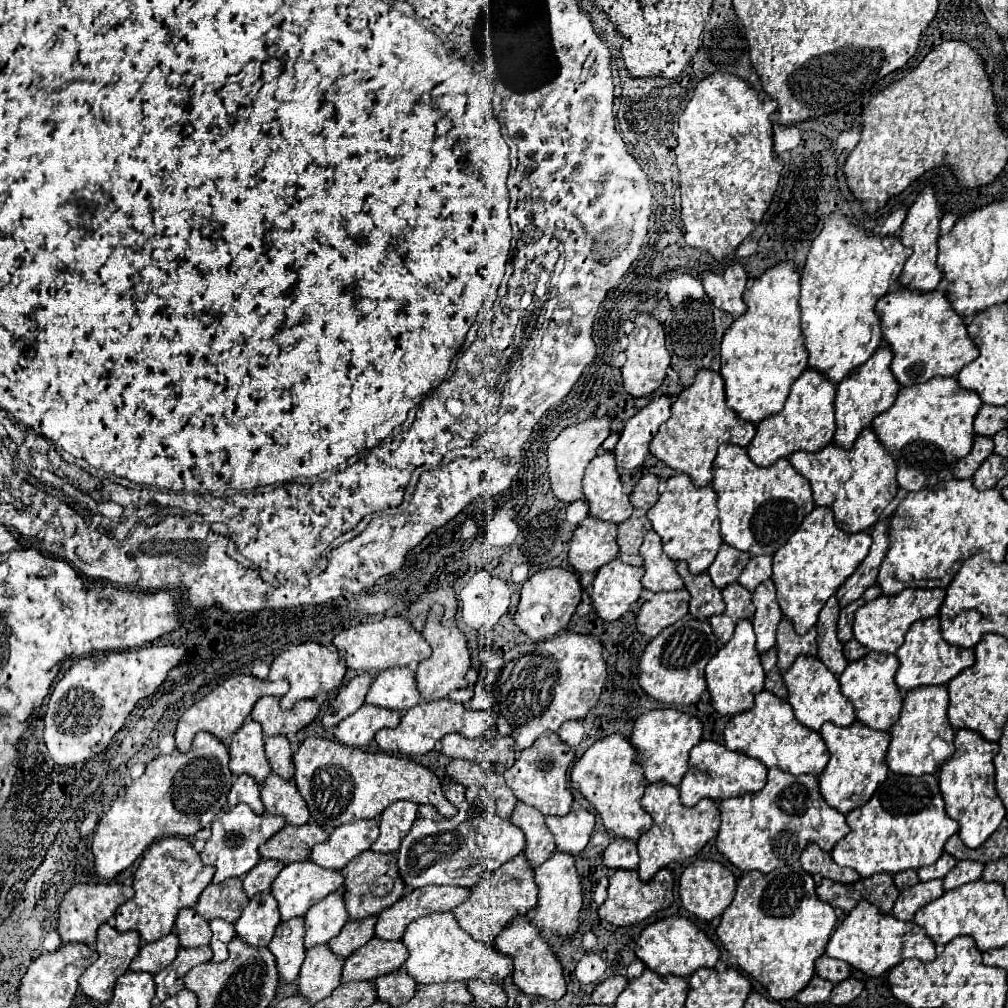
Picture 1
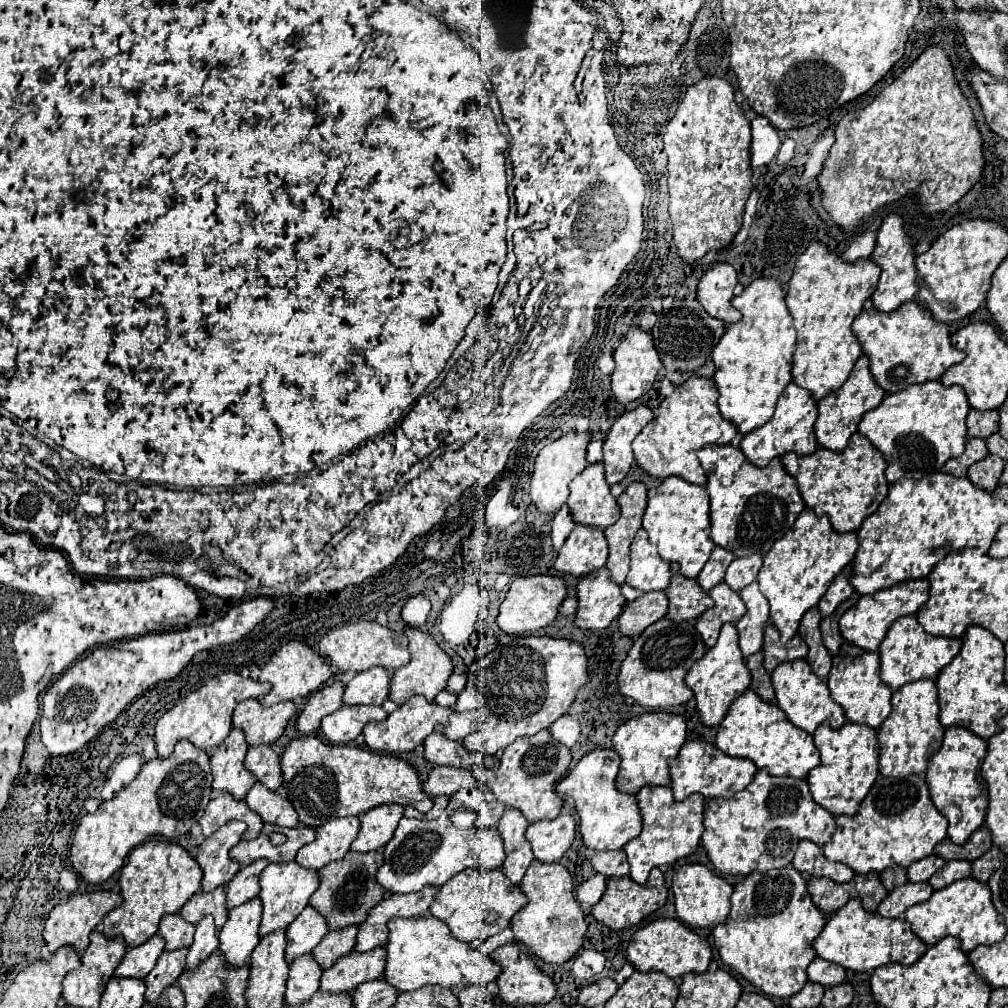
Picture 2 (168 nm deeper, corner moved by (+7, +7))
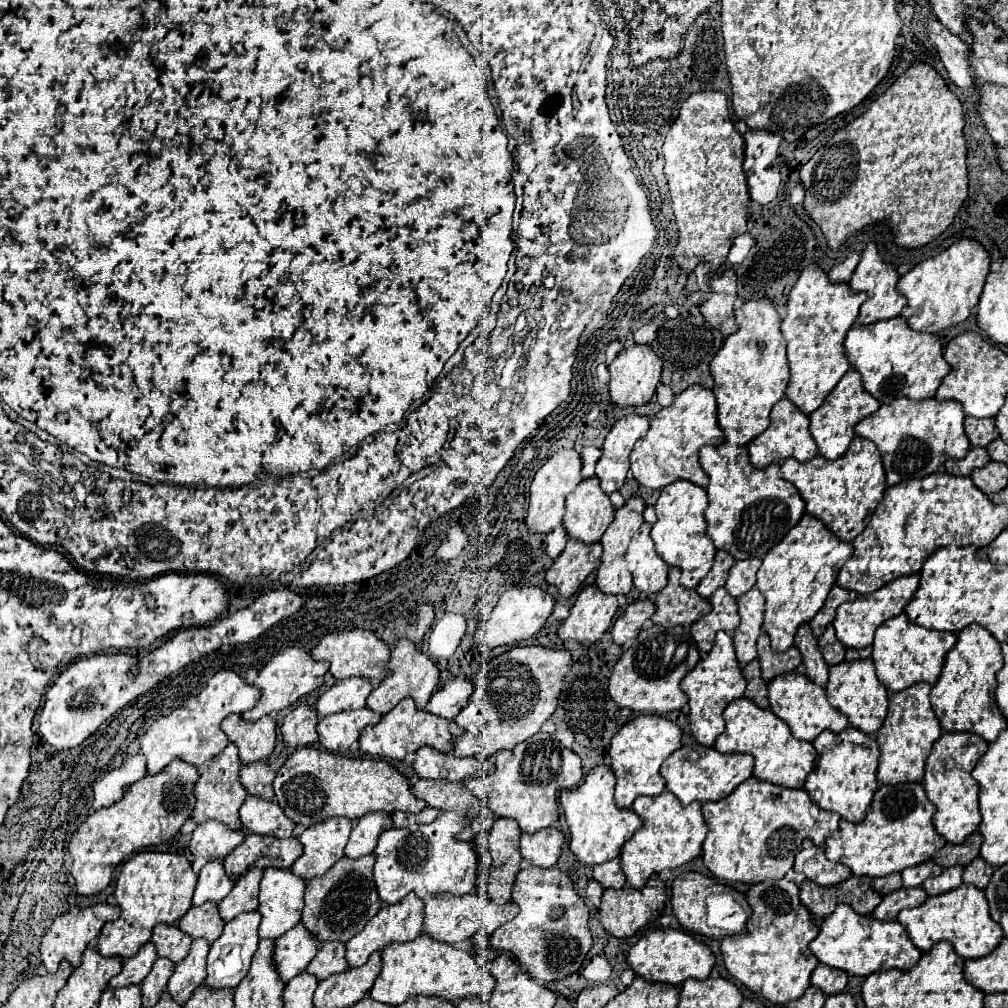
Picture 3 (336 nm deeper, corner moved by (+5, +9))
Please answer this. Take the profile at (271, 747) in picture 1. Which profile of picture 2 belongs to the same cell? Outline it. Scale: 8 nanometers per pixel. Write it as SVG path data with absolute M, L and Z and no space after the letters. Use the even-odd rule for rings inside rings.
M267 745L249 747L245 757L245 767L257 777L257 781L261 781L271 791L279 789L283 781L283 773L279 765L279 755L271 747Z

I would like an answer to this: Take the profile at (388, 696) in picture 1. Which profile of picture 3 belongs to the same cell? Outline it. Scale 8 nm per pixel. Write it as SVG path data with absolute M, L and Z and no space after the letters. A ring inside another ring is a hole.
M351 677L351 679L337 681L313 701L313 711L319 717L325 717L347 709L361 709L365 707L365 701L371 691L373 691L373 685L367 679Z

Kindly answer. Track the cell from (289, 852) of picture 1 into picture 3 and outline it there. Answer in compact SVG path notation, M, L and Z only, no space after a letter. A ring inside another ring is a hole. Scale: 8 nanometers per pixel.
M247 835L245 841L231 855L225 857L223 867L225 873L233 879L239 879L251 867L289 869L301 855L301 851L303 851L301 843L295 837L277 839L277 837Z

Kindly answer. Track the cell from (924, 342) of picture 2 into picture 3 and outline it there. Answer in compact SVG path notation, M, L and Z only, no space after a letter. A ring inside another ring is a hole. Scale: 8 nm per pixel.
M901 317L873 323L869 327L853 325L845 339L845 355L851 367L861 373L865 391L881 405L891 403L897 397L913 401L935 397L943 377L951 371L949 363L943 359L941 343L929 333L915 333Z

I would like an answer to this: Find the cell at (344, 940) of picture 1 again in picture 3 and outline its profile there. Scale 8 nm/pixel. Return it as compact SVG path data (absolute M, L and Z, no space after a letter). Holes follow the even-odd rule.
M339 941L323 943L307 967L307 971L313 973L313 977L317 981L327 979L329 975L335 975L335 973L347 971L347 969L349 969L349 965L345 961L345 945Z

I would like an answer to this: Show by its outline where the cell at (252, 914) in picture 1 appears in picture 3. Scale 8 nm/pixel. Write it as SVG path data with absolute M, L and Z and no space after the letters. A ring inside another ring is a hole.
M253 911L253 913L241 913L231 923L225 923L223 935L211 945L211 951L207 957L205 985L209 989L235 989L241 983L241 979L247 975L249 965L251 965L251 957L257 951L259 919L261 919L261 915L257 911Z

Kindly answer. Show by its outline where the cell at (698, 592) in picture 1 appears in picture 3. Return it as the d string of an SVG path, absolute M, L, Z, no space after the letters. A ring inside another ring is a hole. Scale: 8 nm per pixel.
M671 567L667 587L659 591L653 599L655 613L651 621L655 625L689 627L691 623L695 623L697 619L705 617L711 611L711 603L707 599L703 599L697 591L679 585L679 575L681 571L677 567Z

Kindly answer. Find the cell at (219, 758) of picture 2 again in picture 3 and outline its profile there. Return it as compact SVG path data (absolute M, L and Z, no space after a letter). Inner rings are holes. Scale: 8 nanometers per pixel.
M229 743L221 755L213 757L209 761L207 767L201 769L201 775L195 783L195 809L191 811L191 819L201 825L209 819L215 819L215 821L221 821L225 823L227 827L231 829L241 829L241 821L239 821L239 807L243 805L245 797L247 797L247 791L245 787L239 783L239 767L241 767L241 761L239 761L239 755L237 755L237 747L233 743Z

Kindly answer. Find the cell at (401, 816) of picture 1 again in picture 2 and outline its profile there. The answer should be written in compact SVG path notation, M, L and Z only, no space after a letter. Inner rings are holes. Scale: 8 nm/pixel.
M377 805L361 815L361 831L351 845L353 851L377 851L395 833L395 825L403 817L403 805Z

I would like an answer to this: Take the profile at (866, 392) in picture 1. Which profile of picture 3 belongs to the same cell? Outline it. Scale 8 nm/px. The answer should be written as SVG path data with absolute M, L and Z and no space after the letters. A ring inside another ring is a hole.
M849 369L843 375L843 379L837 383L837 387L827 395L827 399L823 401L823 405L809 415L809 421L811 421L809 423L809 431L811 431L811 435L813 435L815 443L817 443L819 455L823 455L825 459L839 459L847 451L851 439L855 437L853 427L861 419L873 415L877 409L879 409L879 401L875 397L871 397L863 389L861 375L855 369Z

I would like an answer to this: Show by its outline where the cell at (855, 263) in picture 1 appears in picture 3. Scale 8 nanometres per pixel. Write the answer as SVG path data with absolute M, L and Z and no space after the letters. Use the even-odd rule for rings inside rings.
M817 265L805 267L795 287L791 289L787 301L787 315L781 323L781 333L787 341L787 359L791 369L789 389L785 395L805 415L819 409L823 399L849 371L843 341L847 331L857 321L863 299L867 299L867 295L851 291L847 283L831 283L827 279L827 273Z

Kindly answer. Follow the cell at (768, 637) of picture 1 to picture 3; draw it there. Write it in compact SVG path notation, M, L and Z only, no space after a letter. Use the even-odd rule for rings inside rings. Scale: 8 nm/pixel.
M753 587L743 597L737 599L737 607L739 607L741 623L733 631L733 645L735 645L737 661L741 665L747 665L757 657L755 643L763 623L763 595Z

